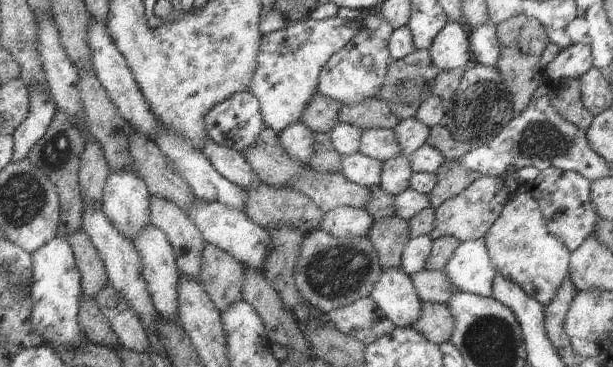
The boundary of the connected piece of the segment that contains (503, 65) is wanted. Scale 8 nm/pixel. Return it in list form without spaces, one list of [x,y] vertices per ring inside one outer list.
[[[529,16],[509,18],[507,21],[495,24],[495,28],[499,45],[501,44],[501,60],[496,69],[511,92],[511,102],[515,112],[525,112],[535,90],[541,86],[541,79],[545,73],[545,66],[541,65],[541,56],[550,41],[543,26]]]

